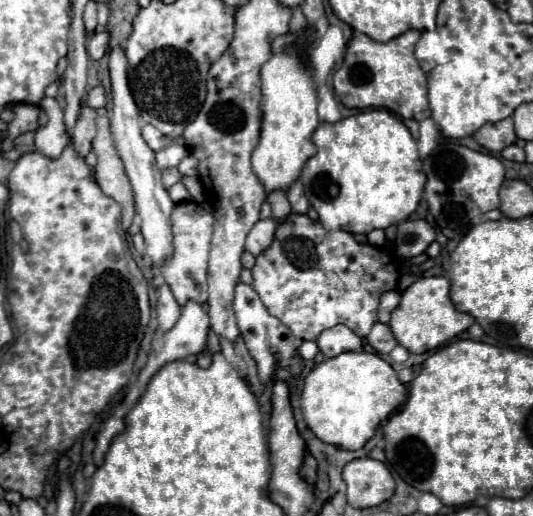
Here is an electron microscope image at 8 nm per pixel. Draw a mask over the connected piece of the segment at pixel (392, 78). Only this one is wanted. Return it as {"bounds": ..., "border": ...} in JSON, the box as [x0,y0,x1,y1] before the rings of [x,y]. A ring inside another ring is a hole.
{"bounds":[334,30,430,120],"border":[[[410,30],[386,44],[358,34],[348,42],[344,64],[334,72],[334,90],[346,108],[388,108],[400,118],[424,120],[430,116],[426,98],[426,74],[414,58],[418,30]]]}

